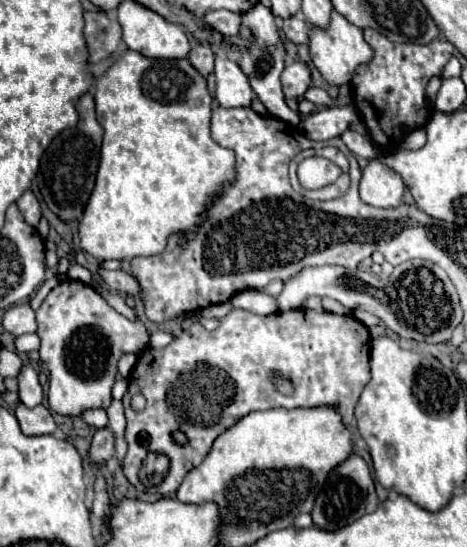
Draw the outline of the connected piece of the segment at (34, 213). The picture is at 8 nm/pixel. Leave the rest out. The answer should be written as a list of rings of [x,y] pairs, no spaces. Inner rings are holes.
[[[25,191],[19,201],[17,201],[17,207],[23,215],[23,219],[31,225],[31,227],[37,227],[39,219],[41,219],[41,207],[39,207],[39,201],[37,197],[33,195],[33,191]]]

